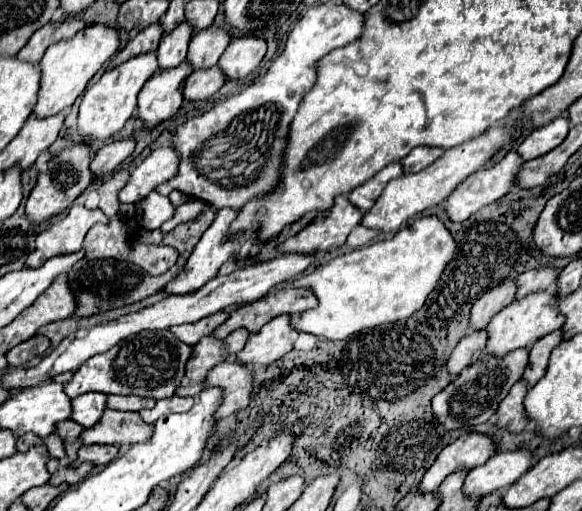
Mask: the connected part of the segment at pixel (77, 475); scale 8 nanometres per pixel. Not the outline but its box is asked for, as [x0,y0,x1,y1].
[47,458,93,486]

